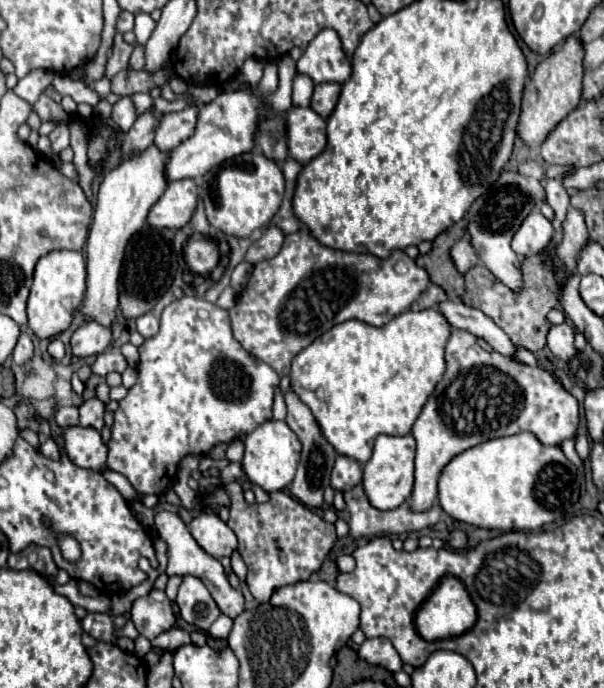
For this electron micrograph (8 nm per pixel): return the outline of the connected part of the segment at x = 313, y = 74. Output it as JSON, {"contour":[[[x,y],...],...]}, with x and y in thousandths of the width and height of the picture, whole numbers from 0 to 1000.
{"contour":[[[536,41],[517,55],[500,84],[493,87],[490,99],[497,108],[513,110],[520,122],[533,122],[533,119],[570,122],[583,105],[563,52],[550,41]]]}

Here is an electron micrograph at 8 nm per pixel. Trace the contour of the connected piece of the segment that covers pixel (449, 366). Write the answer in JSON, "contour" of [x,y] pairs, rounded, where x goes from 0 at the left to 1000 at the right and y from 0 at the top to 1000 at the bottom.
{"contour":[[[748,480],[738,500],[738,541],[722,558],[715,576],[702,587],[692,610],[682,619],[682,634],[689,640],[689,698],[682,712],[679,738],[682,744],[705,744],[725,724],[725,692],[728,683],[762,657],[828,634],[848,634],[858,628],[884,631],[901,648],[927,648],[940,637],[954,637],[960,613],[957,581],[934,567],[934,561],[897,532],[874,532],[828,512],[805,512],[791,503],[788,491],[772,480]]]}

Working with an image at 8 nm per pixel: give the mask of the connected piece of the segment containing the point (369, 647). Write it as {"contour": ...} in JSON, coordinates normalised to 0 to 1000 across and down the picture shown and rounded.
{"contour":[[[603,930],[593,945],[593,953],[603,962],[616,968],[632,968],[646,977],[666,974],[666,959],[642,930]]]}

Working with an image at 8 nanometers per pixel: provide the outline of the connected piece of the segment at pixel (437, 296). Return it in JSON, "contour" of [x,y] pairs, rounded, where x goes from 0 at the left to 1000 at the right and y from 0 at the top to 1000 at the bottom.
{"contour":[[[712,413],[695,430],[692,436],[682,442],[682,451],[705,451],[705,448],[722,448],[725,439],[738,436],[738,424],[732,424],[732,419],[725,419],[722,413]]]}

